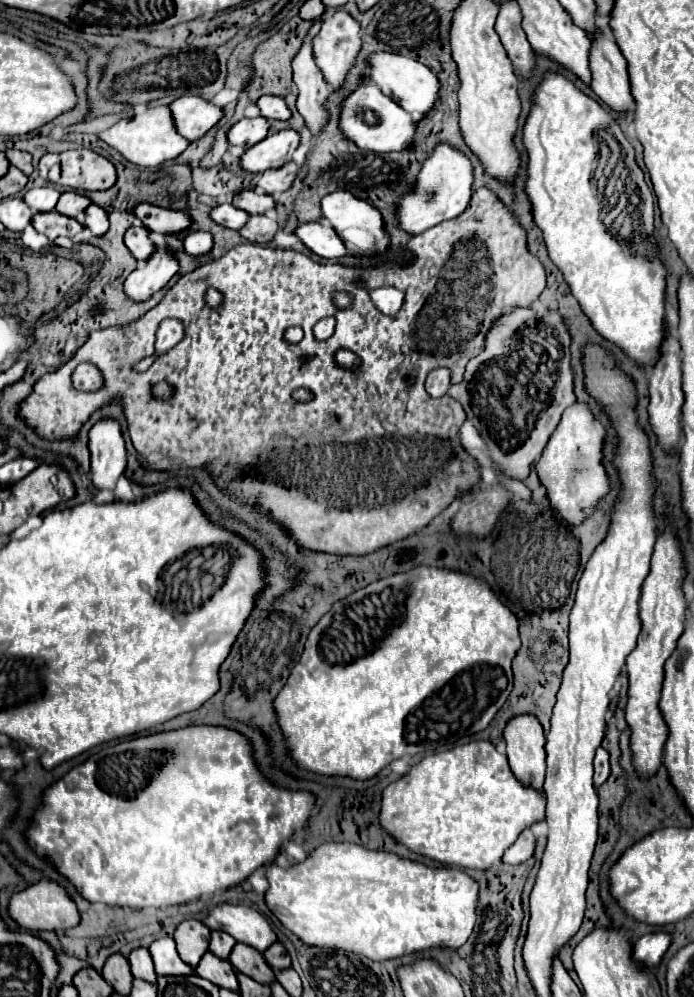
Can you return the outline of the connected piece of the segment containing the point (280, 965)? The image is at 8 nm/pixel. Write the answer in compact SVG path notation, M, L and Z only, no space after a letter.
M274 942L272 946L268 946L264 952L262 952L264 960L268 962L268 966L272 970L284 970L284 968L290 968L290 956L286 954L284 946L280 942Z

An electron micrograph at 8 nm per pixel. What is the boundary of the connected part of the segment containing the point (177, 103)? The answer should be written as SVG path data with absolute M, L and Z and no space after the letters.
M182 96L170 104L170 110L176 132L186 140L198 140L222 118L218 106L198 96Z

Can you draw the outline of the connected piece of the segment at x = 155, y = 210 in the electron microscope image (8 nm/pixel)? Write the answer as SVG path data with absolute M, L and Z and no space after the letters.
M138 204L134 206L134 216L138 216L150 232L158 234L174 234L186 230L190 226L190 216L176 210L166 210L154 204Z

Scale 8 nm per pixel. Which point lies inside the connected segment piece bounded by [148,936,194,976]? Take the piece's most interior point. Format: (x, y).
(166, 962)

